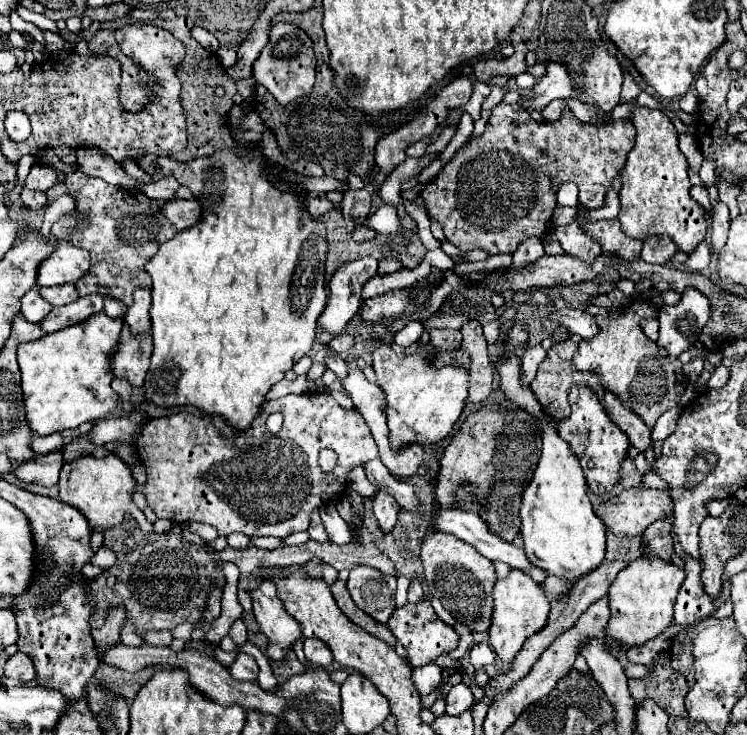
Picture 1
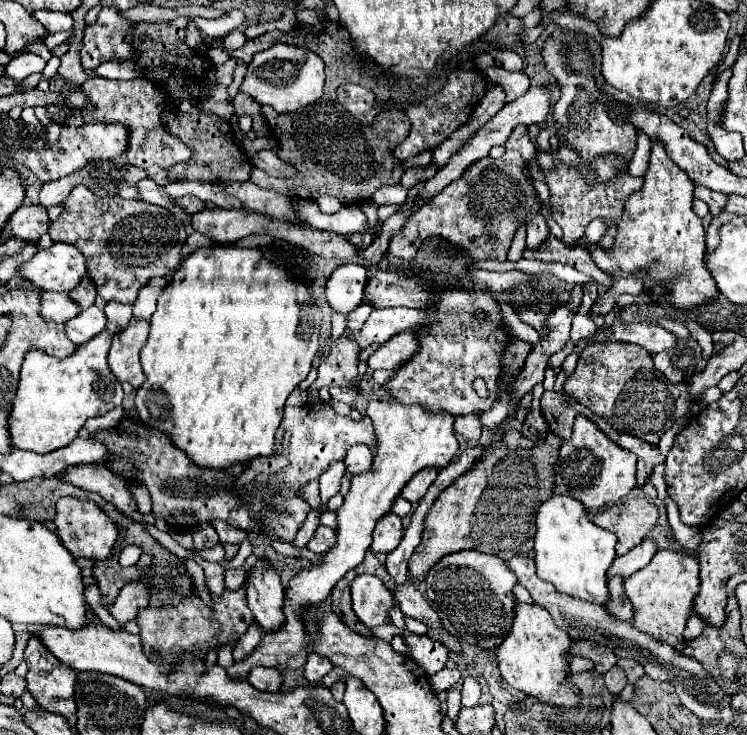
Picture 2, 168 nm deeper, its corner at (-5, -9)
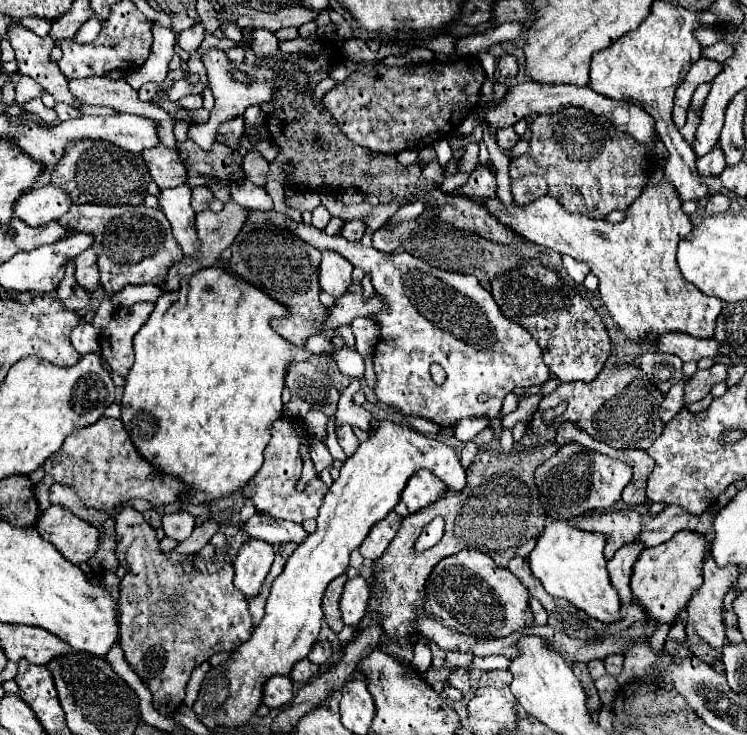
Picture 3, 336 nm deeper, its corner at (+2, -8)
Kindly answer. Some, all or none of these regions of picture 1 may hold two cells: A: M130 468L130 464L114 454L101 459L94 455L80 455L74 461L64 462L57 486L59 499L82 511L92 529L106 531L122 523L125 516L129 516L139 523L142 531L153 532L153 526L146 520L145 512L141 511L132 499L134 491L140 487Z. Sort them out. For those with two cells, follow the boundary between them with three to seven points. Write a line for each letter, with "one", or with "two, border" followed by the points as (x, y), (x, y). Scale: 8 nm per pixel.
A: one

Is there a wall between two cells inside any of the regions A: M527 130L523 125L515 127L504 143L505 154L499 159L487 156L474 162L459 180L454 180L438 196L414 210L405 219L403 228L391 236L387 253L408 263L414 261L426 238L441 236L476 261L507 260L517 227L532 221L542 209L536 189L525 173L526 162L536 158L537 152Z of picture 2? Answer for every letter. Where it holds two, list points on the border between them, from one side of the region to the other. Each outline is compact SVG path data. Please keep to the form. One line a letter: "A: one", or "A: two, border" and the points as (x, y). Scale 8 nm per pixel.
A: one

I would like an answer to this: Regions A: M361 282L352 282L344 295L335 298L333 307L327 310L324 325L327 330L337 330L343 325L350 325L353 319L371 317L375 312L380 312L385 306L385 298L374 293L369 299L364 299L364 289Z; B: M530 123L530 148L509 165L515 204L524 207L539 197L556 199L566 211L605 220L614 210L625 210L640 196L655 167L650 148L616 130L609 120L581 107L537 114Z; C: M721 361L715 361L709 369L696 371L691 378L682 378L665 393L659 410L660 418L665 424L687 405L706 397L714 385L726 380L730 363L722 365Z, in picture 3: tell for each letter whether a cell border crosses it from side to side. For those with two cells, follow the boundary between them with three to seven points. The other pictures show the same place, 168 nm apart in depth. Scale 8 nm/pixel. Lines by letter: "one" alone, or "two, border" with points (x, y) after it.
A: one
B: two, border (511, 179), (536, 175), (545, 182), (546, 195)
C: two, border (689, 378), (683, 388), (685, 406)

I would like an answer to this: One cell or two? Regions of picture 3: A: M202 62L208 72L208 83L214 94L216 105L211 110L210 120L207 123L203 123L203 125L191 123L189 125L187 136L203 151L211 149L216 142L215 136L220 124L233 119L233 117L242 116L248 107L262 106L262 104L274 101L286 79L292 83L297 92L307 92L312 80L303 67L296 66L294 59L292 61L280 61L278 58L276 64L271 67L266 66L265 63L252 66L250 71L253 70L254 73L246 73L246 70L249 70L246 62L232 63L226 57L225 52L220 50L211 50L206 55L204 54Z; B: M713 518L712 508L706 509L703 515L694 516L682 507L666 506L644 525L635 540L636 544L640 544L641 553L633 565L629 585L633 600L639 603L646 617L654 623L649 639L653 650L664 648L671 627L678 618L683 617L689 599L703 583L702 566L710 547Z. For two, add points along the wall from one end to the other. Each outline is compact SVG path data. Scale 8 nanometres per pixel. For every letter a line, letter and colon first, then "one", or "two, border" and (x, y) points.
A: one
B: two, border (709, 537), (700, 532), (682, 529), (668, 540), (641, 550)

